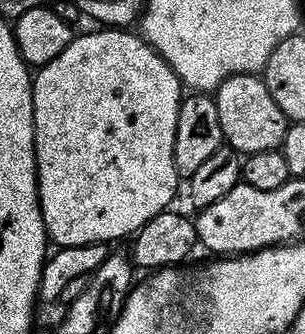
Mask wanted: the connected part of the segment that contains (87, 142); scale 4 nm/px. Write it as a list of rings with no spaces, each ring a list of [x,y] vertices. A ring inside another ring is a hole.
[[[107,26],[103,32],[87,32],[84,36],[76,35],[53,58],[53,62],[42,65],[34,73],[31,82],[33,94],[33,122],[35,123],[35,173],[39,179],[39,205],[43,215],[43,225],[52,245],[68,248],[86,244],[107,244],[119,240],[122,236],[134,237],[140,228],[145,226],[157,214],[172,207],[171,199],[179,188],[181,177],[173,162],[173,138],[177,134],[177,110],[181,99],[181,85],[177,74],[163,61],[154,48],[148,46],[142,35],[119,26]]]

